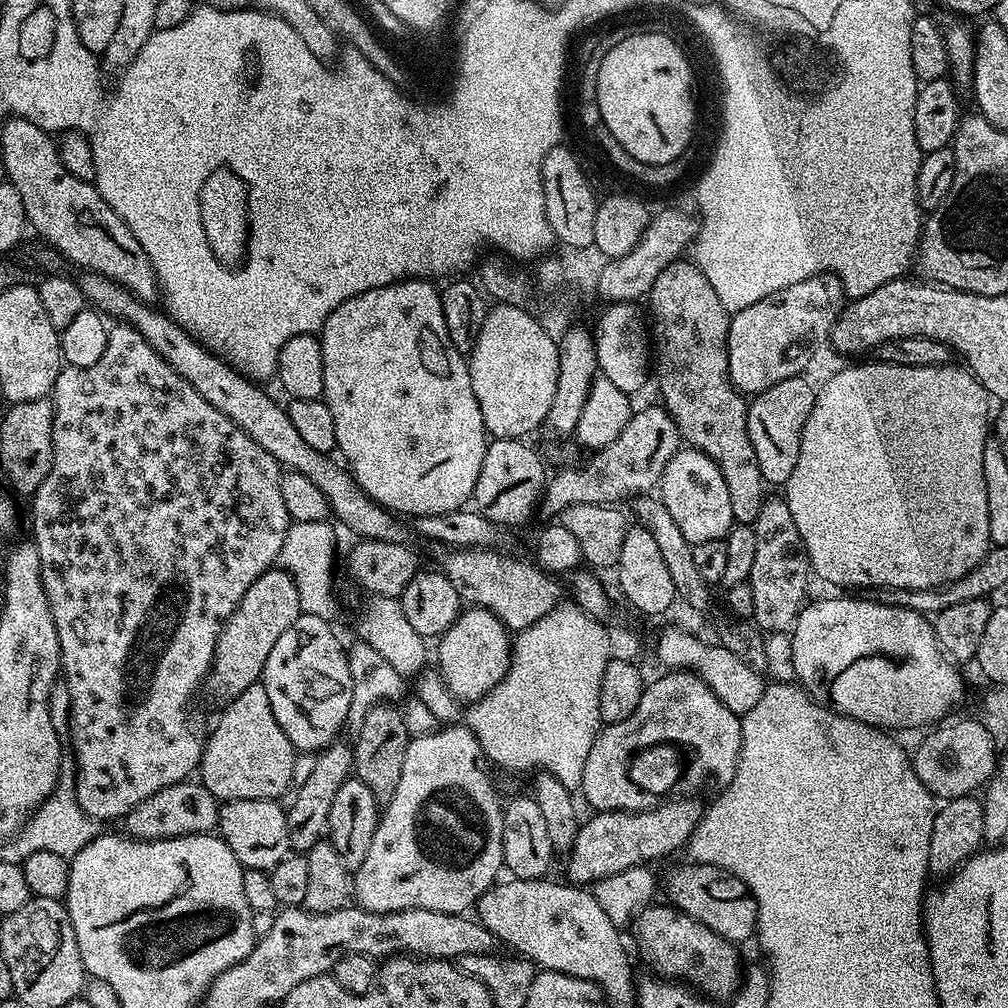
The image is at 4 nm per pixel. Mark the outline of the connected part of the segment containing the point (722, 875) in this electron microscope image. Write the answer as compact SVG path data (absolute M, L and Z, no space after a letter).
M683 862L668 876L668 896L671 907L679 908L690 918L702 922L714 934L733 942L752 940L756 934L758 906L752 892L734 874L718 866Z

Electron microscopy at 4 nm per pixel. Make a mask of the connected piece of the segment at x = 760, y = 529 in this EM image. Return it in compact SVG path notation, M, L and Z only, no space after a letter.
M782 498L765 499L752 529L758 538L758 551L754 553L754 566L750 566L746 581L750 590L754 590L754 614L751 619L755 627L765 634L787 633L796 623L796 616L806 600L804 591L808 588L810 577L808 551L798 534L798 526L794 526L794 514L790 514L790 506Z

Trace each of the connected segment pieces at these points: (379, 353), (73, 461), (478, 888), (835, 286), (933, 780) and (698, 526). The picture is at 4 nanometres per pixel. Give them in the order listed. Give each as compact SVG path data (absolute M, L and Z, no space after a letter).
M409 278L374 290L366 290L337 306L330 314L330 318L326 318L323 328L318 333L324 367L322 399L327 404L330 414L334 414L334 434L339 455L345 456L343 459L352 477L356 479L357 484L370 500L375 500L377 504L387 508L393 514L399 514L401 517L409 516L409 518L426 514L446 514L450 510L465 507L472 500L472 491L478 482L478 470L482 470L482 458L490 443L490 437L484 431L482 410L478 410L478 398L474 398L474 386L470 382L468 361L465 353L459 352L454 342L450 342L450 334L440 301L441 289L435 288L432 284L435 283L428 278Z
M123 322L113 323L109 327L106 350L102 353L102 358L98 358L98 362L94 362L94 366L86 366L85 368L61 367L56 385L52 388L50 399L54 406L54 434L52 435L54 462L50 466L50 474L46 474L42 486L38 486L36 493L30 497L33 536L31 536L31 539L38 550L42 586L46 590L46 598L52 611L54 626L58 630L62 680L63 683L64 680L68 683L66 685L68 719L70 721L70 733L72 732L72 748L76 751L76 768L74 767L76 801L78 806L82 806L82 810L92 820L103 822L103 820L117 819L116 821L119 821L121 818L128 816L130 810L134 810L134 806L138 806L138 802L146 802L146 798L150 798L150 794L158 794L158 790L162 790L166 786L174 786L187 781L191 777L188 775L191 772L193 775L199 769L200 759L204 753L205 737L202 732L200 736L199 730L196 729L196 724L192 721L191 714L188 713L188 703L195 698L196 691L202 688L208 673L212 670L212 659L214 658L214 650L220 637L220 631L224 628L224 624L230 618L232 611L238 606L238 602L242 602L242 594L246 594L246 590L250 590L252 583L279 561L282 542L288 533L290 523L286 502L282 502L282 490L280 489L282 466L276 461L274 454L270 454L262 446L258 446L258 442L254 442L254 438L250 438L237 424L230 422L230 418L226 418L226 414L222 414L222 410L210 406L210 402L206 402L206 398L202 398L202 394L198 394L198 390L194 390L194 386L190 386L190 382L186 382L186 378L182 378L182 374L178 374L178 370L174 370L174 366L170 366L170 362L166 362L166 358L162 358L162 354L158 354L158 350L154 350L154 346L150 346L150 342L146 342L146 338L142 338L142 334L138 334L138 330L134 330L134 326Z
M456 724L453 728L437 727L430 734L409 739L406 758L402 762L402 778L398 778L398 790L383 805L380 821L374 830L374 838L370 838L370 850L366 850L366 858L360 868L354 872L354 900L361 908L368 912L401 912L411 908L425 908L439 912L467 913L480 899L480 895L493 884L497 883L499 872L504 868L504 855L502 854L502 818L504 817L504 804L496 793L496 784L488 777L484 768L479 768L480 756L482 760L482 740L475 736L468 728Z
M822 272L786 290L774 290L762 302L731 313L728 322L728 376L741 394L770 390L778 382L800 376L812 360L816 347L827 341L834 322L846 307L844 283L839 276Z
M979 719L948 723L933 727L916 752L914 748L911 753L918 782L922 782L922 786L926 786L932 797L940 802L979 793L994 774L998 759L998 745Z
M681 447L674 458L666 462L658 485L658 498L666 510L670 510L670 518L678 522L678 530L682 530L691 545L723 540L734 526L726 478L722 478L722 470L718 470L715 462L697 448Z

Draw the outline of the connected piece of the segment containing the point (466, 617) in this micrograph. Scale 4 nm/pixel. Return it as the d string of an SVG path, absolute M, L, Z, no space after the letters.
M465 607L460 617L439 637L438 644L440 676L445 686L460 700L483 701L488 691L498 686L508 672L508 663L512 657L510 632L490 610Z

